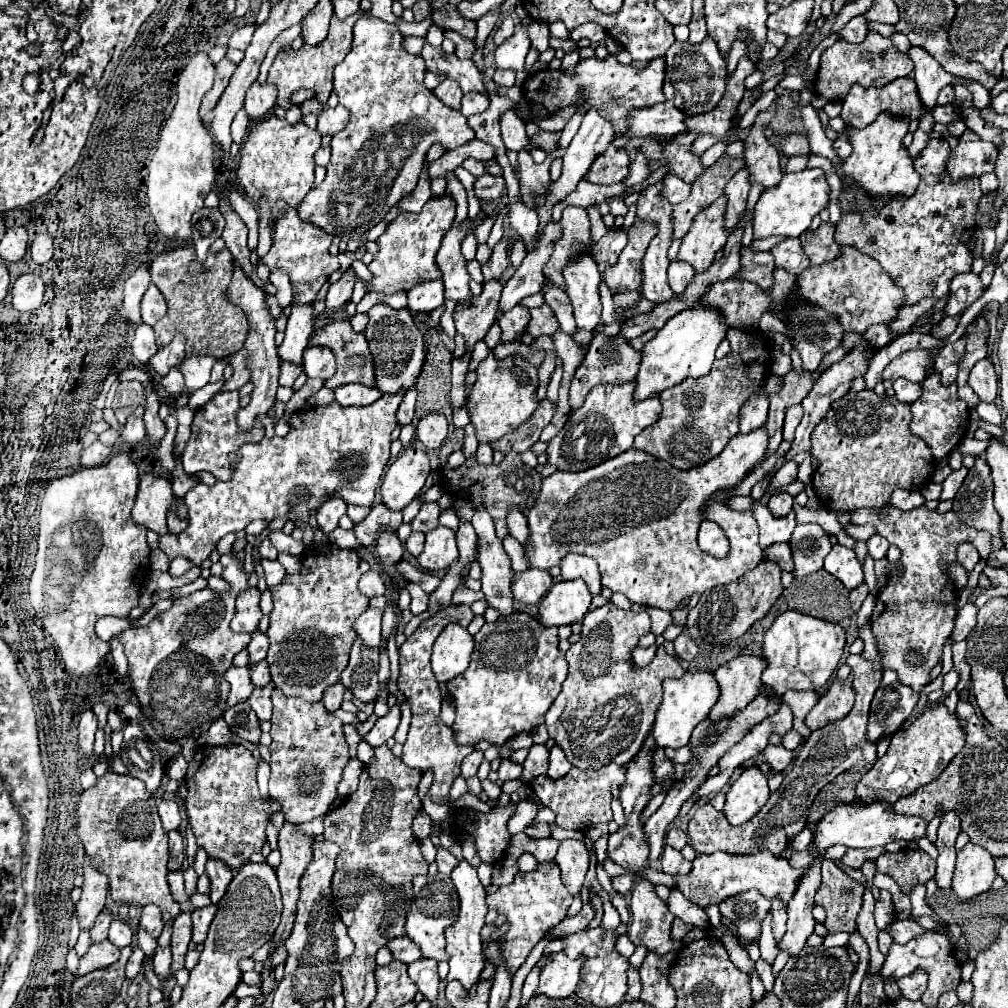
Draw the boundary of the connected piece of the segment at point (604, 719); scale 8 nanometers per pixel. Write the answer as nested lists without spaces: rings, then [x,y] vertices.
[[[605,604],[585,614],[581,638],[565,652],[569,674],[559,696],[545,714],[549,736],[563,748],[573,766],[601,768],[605,764],[625,766],[639,754],[645,738],[651,732],[655,710],[661,702],[661,682],[665,678],[679,678],[685,670],[679,662],[657,650],[657,656],[647,668],[633,664],[633,650],[641,636],[649,632],[649,614],[619,610]]]

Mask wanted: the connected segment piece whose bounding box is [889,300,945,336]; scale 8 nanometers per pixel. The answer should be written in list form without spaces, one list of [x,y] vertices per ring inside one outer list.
[[[923,300],[921,304],[915,304],[915,306],[901,306],[899,312],[895,314],[895,318],[889,322],[889,330],[895,334],[895,336],[901,336],[905,332],[911,330],[911,326],[915,324],[915,320],[925,314],[927,310],[931,308],[943,308],[945,300]]]

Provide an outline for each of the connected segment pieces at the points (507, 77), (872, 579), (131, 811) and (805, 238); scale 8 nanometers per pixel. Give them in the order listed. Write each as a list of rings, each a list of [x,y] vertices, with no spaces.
[[[495,70],[493,82],[497,86],[513,86],[515,84],[515,72],[513,70]]]
[[[867,555],[867,558],[865,559],[865,562],[863,564],[863,572],[864,572],[864,583],[866,583],[869,587],[869,590],[871,594],[876,594],[875,588],[877,579],[875,576],[875,570],[874,570],[874,560]]]
[[[107,772],[97,780],[95,786],[83,790],[77,806],[77,836],[81,838],[85,852],[101,864],[101,870],[109,876],[109,894],[117,904],[146,906],[155,904],[163,912],[163,920],[175,918],[179,914],[179,904],[173,900],[167,884],[167,832],[161,826],[155,798],[145,790],[143,782],[129,774]]]
[[[823,222],[817,230],[813,232],[807,230],[803,232],[803,236],[799,236],[799,240],[803,242],[805,254],[813,264],[823,264],[839,256],[839,244],[835,242],[833,232],[835,232],[835,226],[829,222]]]

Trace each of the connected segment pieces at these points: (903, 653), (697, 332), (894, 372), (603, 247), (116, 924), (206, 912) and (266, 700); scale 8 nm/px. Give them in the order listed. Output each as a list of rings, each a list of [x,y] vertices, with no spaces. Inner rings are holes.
[[[891,504],[881,510],[863,508],[851,514],[851,522],[857,526],[871,524],[875,534],[887,538],[889,544],[895,544],[901,550],[901,570],[891,574],[887,586],[877,594],[871,630],[883,656],[883,668],[895,670],[899,682],[919,692],[927,684],[931,668],[941,660],[943,646],[955,626],[959,590],[949,578],[949,564],[955,562],[955,550],[959,544],[971,542],[979,554],[987,556],[991,550],[991,536],[961,524],[951,510],[939,514],[925,506],[907,512]]]
[[[697,306],[693,310],[683,310],[669,318],[661,330],[657,330],[655,338],[645,342],[641,348],[641,368],[635,376],[635,400],[651,398],[667,388],[677,386],[687,378],[705,376],[715,360],[715,350],[719,342],[725,338],[727,326],[721,320],[721,312],[715,308]]]
[[[907,350],[889,362],[889,366],[881,374],[881,380],[905,378],[909,382],[923,382],[927,362],[929,350]]]
[[[609,228],[607,234],[595,244],[595,262],[603,272],[607,264],[615,264],[621,250],[627,246],[627,234],[621,228]]]
[[[115,918],[115,920],[111,922],[111,926],[109,926],[109,940],[111,940],[115,946],[119,946],[119,948],[129,946],[129,944],[133,942],[133,932],[131,932],[129,924],[127,924],[125,920]]]
[[[209,904],[209,906],[205,906],[205,908],[193,910],[191,920],[193,920],[193,942],[195,942],[195,944],[201,944],[201,942],[205,940],[213,916],[215,916],[215,906],[213,906],[213,904]]]
[[[269,682],[263,688],[255,688],[253,694],[247,700],[259,720],[269,720],[271,718],[271,706],[273,706],[271,704],[271,692],[273,692],[273,688],[275,688],[273,682]]]

